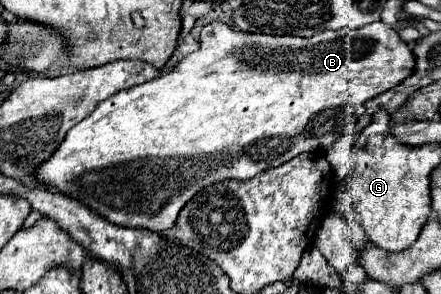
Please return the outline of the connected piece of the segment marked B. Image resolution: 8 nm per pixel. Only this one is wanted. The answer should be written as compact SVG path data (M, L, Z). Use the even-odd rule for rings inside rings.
M211 22L201 30L201 48L197 52L191 52L185 58L181 58L181 62L177 62L163 76L153 78L145 84L133 86L129 90L121 90L121 92L117 92L117 96L107 98L105 102L101 102L87 118L83 118L79 124L75 124L67 132L61 146L55 150L55 154L47 162L43 162L39 166L35 176L37 176L37 180L53 186L55 192L61 192L61 194L67 194L67 196L79 200L81 204L85 204L87 208L91 208L93 212L97 212L99 216L103 216L105 220L109 220L117 226L141 228L141 230L151 230L155 234L161 234L161 232L175 226L179 210L185 206L185 202L189 202L205 186L209 186L217 180L225 180L225 178L247 180L247 178L253 178L255 174L259 174L267 168L285 164L287 160L295 158L301 152L325 150L341 134L351 132L353 124L357 122L357 118L365 110L365 106L363 106L365 100L369 100L369 98L373 98L373 96L377 96L377 94L381 94L389 88L395 88L411 72L413 72L413 50L409 48L407 42L403 42L399 38L397 30L393 30L391 26L387 26L383 22L373 22L373 24L357 28L357 30L353 30L353 28L323 30L321 34L313 34L313 38L249 34L249 32L235 30L235 28L231 28L223 22Z

